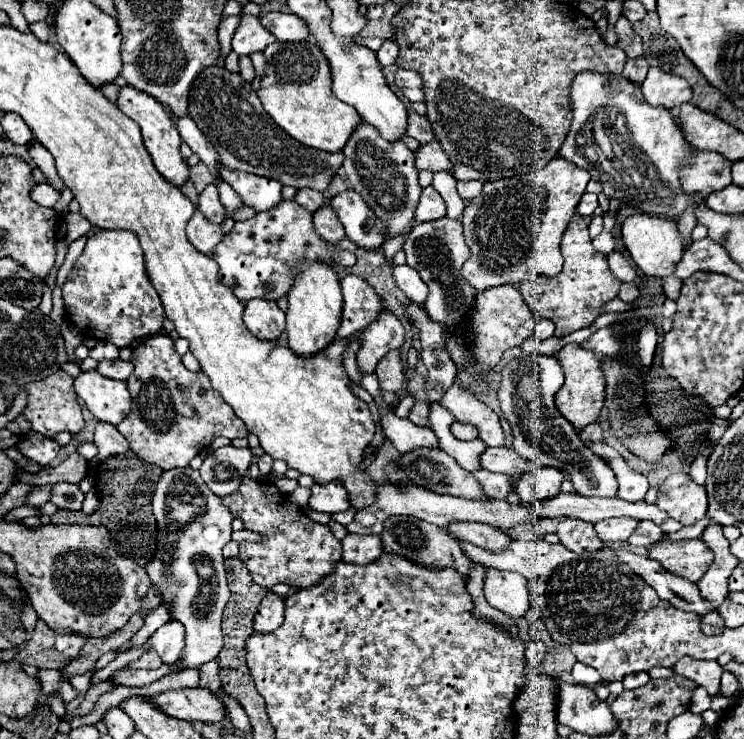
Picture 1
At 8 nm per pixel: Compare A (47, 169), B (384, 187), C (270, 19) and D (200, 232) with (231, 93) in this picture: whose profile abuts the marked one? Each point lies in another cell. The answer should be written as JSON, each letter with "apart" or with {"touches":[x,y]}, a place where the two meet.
{"A":"apart","B":{"touches":[344,157]},"C":"apart","D":"apart"}

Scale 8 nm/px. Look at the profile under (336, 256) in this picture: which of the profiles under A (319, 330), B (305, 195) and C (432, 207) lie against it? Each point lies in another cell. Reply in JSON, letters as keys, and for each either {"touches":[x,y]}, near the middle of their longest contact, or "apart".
{"A":{"touches":[310,263]},"B":{"touches":[302,206]},"C":"apart"}

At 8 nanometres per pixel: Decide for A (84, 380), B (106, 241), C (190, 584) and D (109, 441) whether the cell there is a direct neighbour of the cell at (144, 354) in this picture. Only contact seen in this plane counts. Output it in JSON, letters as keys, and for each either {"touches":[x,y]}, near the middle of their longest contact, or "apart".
{"A":{"touches":[131,402]},"B":{"touches":[146,337]},"C":{"touches":[176,467]},"D":{"touches":[123,437]}}

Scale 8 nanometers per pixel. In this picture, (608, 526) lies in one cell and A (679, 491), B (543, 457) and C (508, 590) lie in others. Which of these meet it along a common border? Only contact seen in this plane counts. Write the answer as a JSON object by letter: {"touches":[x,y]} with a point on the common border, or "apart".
{"A":"apart","B":"apart","C":"apart"}

